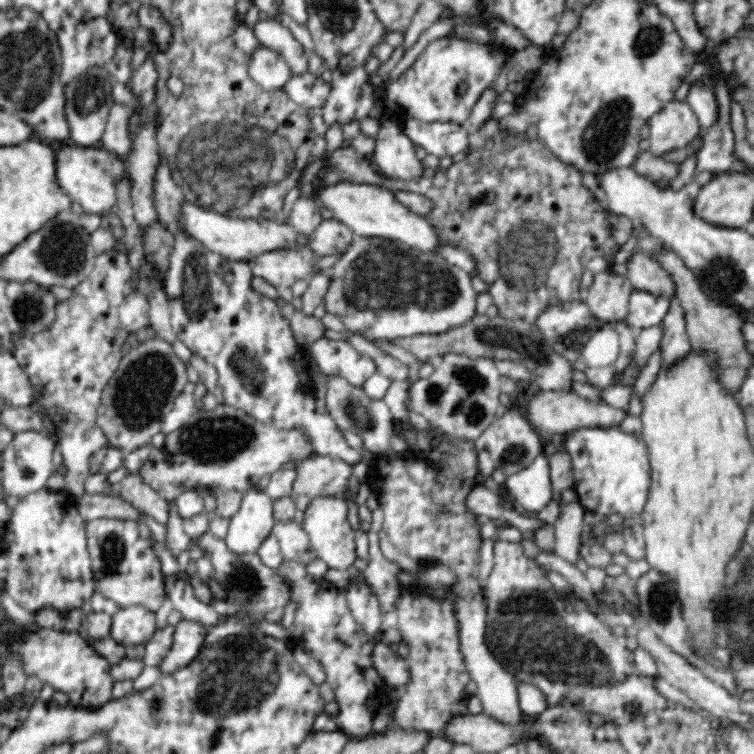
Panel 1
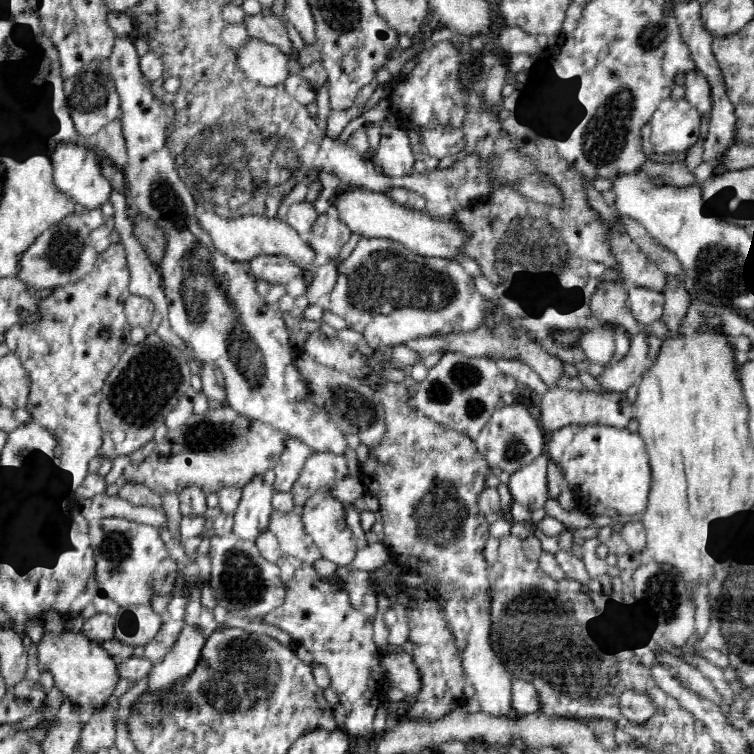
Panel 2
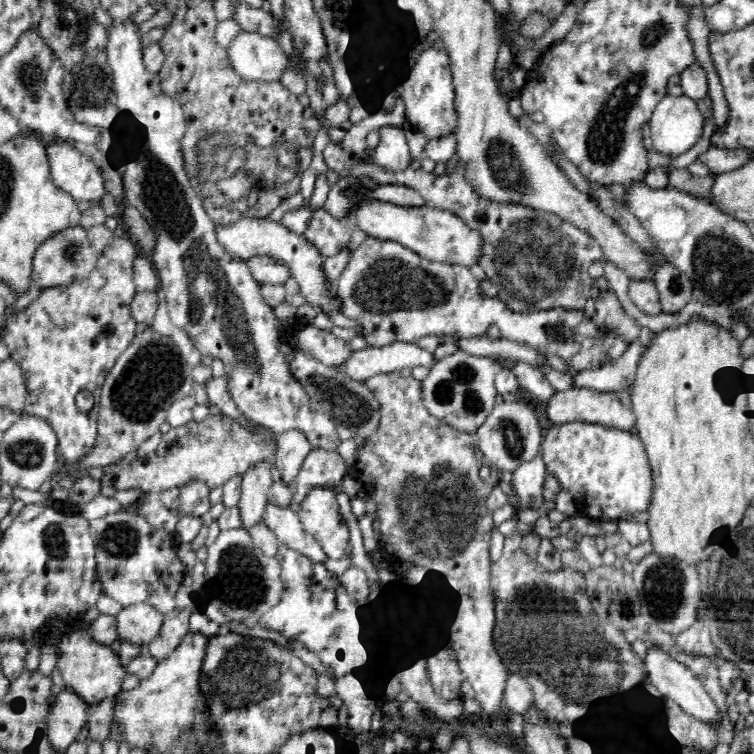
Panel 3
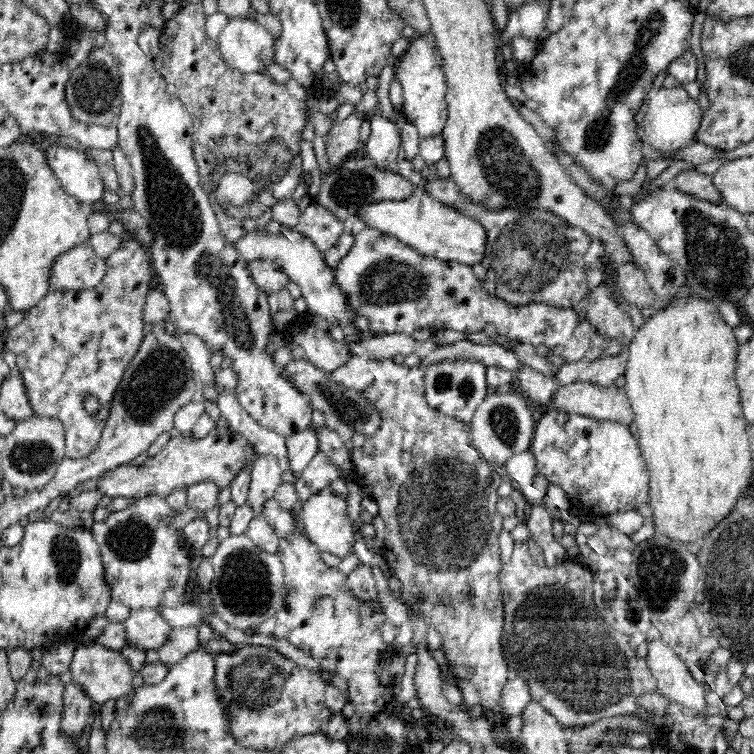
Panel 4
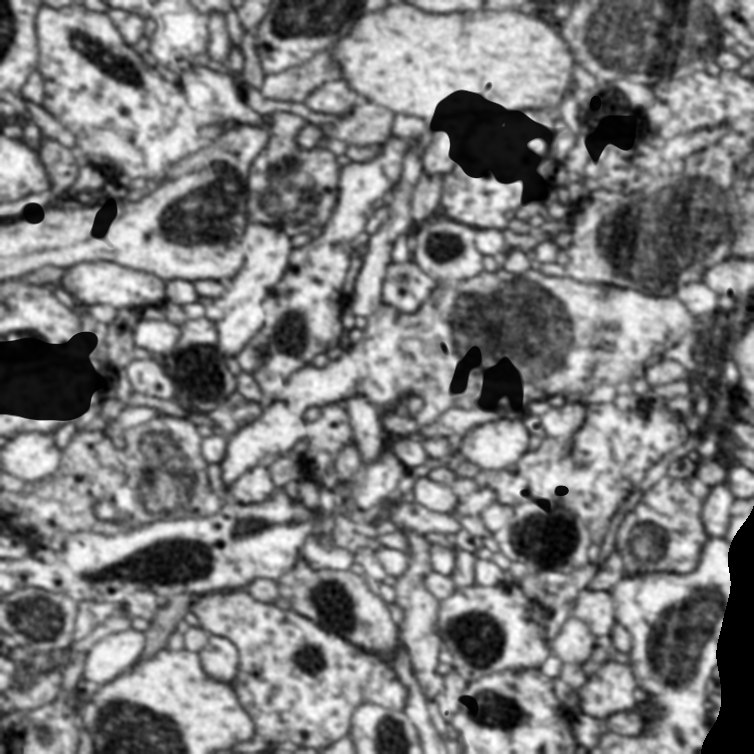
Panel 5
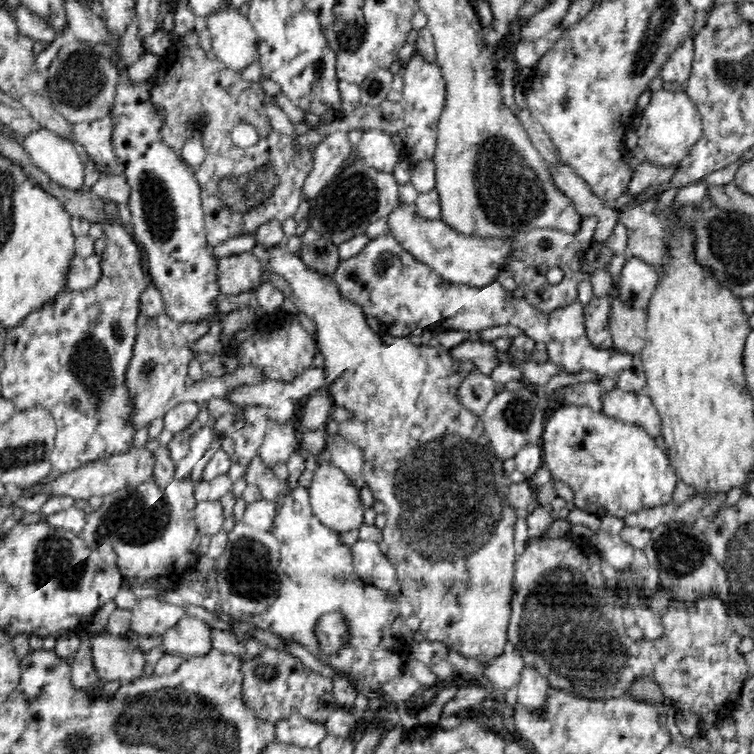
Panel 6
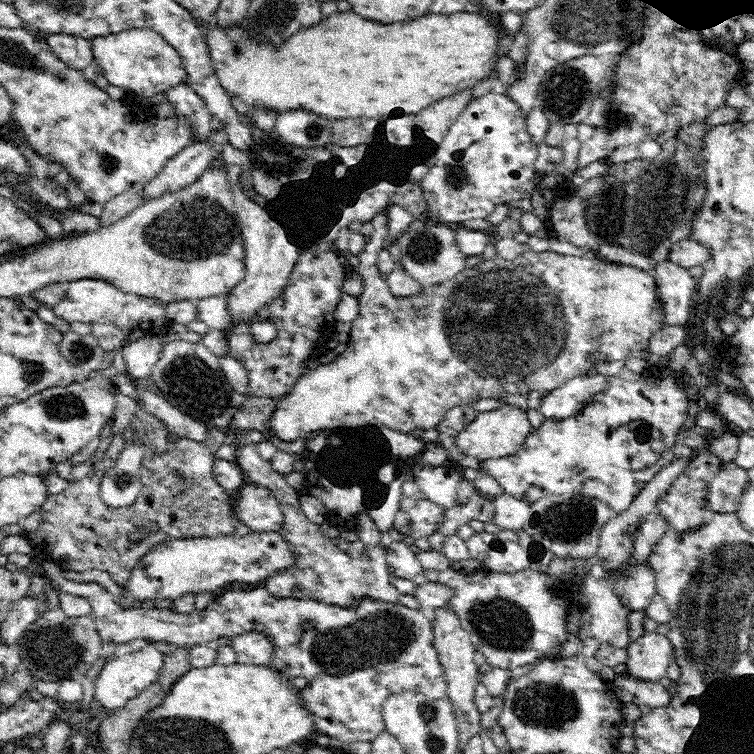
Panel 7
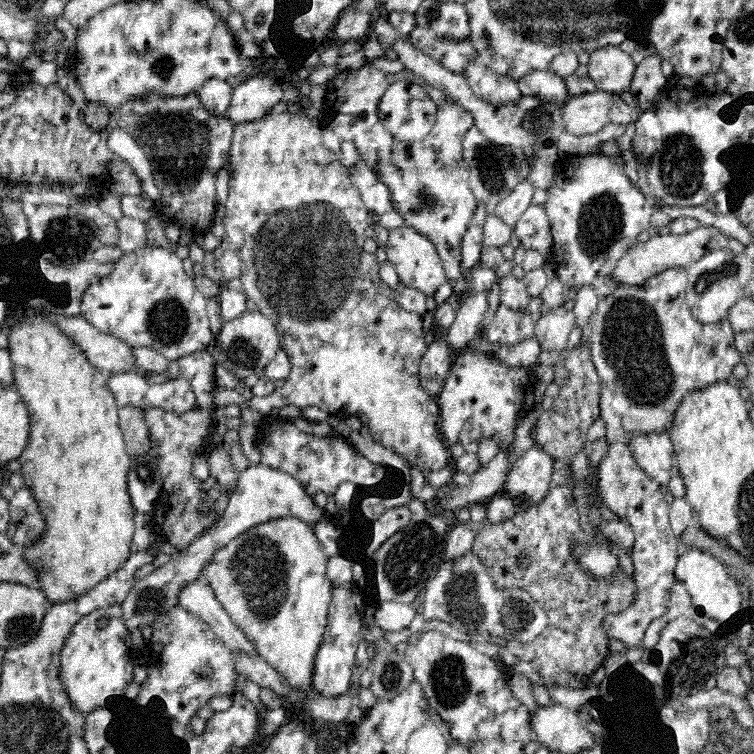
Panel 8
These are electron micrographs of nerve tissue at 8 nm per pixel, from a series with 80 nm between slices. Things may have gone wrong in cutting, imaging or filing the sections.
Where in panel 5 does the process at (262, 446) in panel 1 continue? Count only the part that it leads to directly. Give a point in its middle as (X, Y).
(418, 630)

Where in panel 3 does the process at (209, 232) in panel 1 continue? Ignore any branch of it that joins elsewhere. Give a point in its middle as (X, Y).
(252, 236)

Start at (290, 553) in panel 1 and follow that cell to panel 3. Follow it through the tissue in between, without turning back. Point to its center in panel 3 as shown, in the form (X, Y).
(283, 522)

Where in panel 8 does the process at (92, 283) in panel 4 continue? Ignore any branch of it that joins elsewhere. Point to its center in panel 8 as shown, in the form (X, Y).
(652, 450)

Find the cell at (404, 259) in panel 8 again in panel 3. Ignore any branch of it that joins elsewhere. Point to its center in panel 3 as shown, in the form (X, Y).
(319, 514)

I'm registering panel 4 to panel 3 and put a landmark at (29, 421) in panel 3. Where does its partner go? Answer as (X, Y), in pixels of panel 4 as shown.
(35, 427)

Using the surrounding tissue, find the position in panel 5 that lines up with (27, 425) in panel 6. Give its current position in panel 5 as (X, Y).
(363, 729)

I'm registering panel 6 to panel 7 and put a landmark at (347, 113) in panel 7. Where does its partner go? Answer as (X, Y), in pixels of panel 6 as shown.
(648, 325)

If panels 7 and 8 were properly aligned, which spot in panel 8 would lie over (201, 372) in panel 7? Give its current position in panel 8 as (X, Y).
(396, 552)

